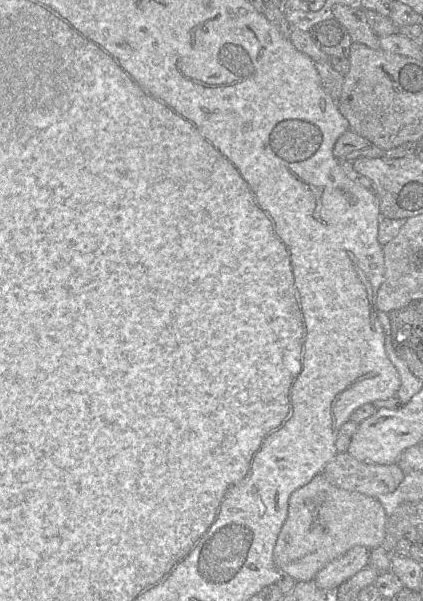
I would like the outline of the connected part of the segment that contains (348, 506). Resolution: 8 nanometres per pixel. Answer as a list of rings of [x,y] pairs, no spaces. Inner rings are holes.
[[[323,473],[317,474],[308,484],[290,495],[287,518],[273,550],[275,566],[290,575],[296,582],[314,580],[322,568],[351,548],[363,546],[372,550],[380,546],[385,538],[387,518],[385,509],[376,498],[339,488],[330,483]]]

